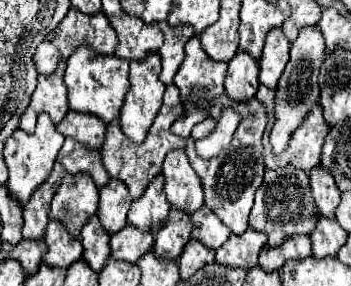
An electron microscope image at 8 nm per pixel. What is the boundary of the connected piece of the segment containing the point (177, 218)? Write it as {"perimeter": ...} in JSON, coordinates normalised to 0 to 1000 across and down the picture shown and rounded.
{"perimeter":[[[484,734],[473,776],[433,811],[444,902],[507,909],[513,888],[524,881],[524,860],[541,839],[541,811],[547,811],[541,755],[530,755],[513,734]]]}

